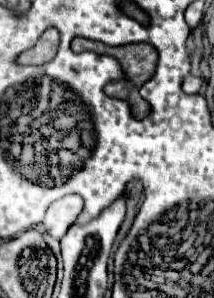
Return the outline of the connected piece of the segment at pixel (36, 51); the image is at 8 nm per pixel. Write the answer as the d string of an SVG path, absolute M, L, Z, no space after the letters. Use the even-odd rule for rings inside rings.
M48 28L38 44L32 50L26 50L22 54L22 62L24 64L46 64L54 58L54 54L58 52L58 44L60 44L60 34L56 28Z

